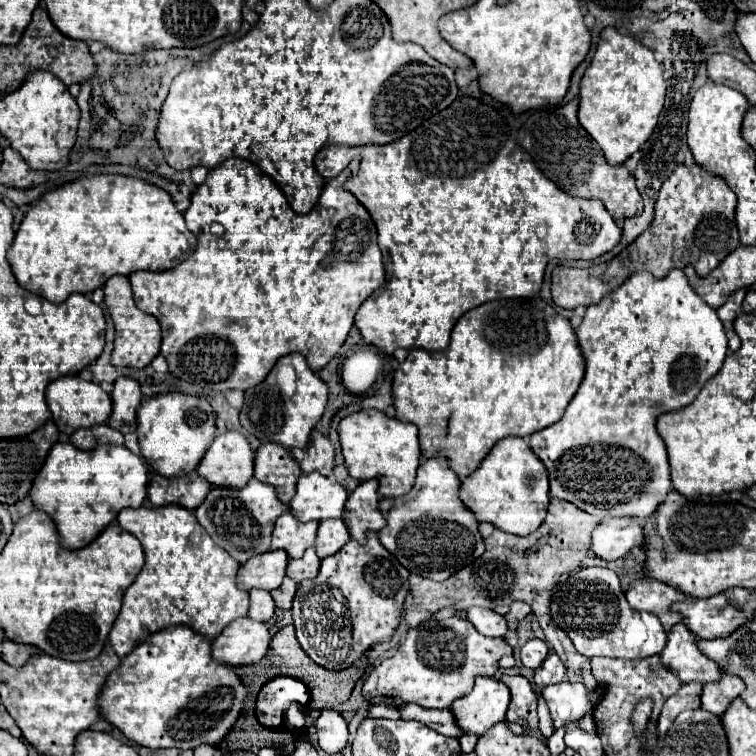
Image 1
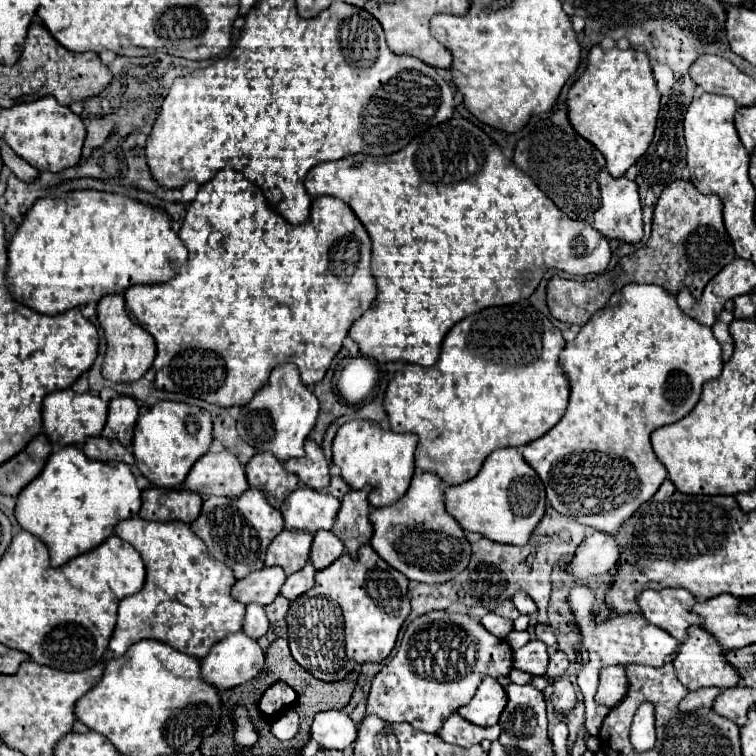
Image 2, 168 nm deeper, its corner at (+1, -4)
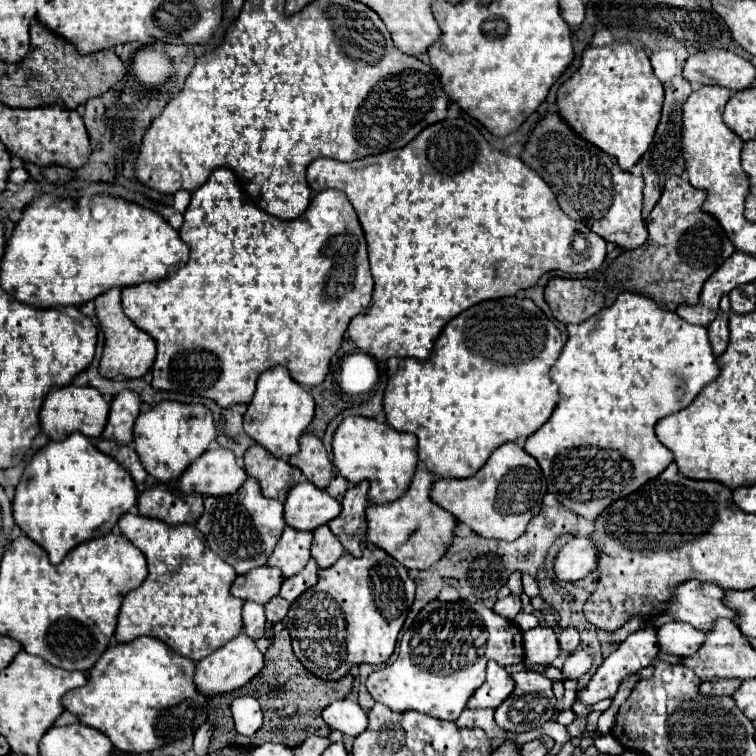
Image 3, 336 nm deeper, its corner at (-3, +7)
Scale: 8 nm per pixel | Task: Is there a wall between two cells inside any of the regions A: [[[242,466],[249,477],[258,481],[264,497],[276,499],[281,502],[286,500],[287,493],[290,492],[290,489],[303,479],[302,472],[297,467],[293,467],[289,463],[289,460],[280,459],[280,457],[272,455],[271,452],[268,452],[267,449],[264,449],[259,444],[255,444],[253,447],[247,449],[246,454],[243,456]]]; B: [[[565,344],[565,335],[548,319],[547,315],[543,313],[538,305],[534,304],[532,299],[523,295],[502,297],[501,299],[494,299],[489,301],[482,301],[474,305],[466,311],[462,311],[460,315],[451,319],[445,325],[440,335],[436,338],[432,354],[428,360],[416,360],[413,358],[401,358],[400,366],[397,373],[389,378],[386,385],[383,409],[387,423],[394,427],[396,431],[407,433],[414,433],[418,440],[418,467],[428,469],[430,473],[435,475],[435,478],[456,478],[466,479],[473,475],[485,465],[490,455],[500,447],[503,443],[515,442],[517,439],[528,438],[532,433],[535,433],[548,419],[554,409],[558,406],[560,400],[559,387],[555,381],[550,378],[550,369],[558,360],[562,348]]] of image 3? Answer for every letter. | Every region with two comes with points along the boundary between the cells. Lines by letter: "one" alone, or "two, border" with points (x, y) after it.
A: one
B: one

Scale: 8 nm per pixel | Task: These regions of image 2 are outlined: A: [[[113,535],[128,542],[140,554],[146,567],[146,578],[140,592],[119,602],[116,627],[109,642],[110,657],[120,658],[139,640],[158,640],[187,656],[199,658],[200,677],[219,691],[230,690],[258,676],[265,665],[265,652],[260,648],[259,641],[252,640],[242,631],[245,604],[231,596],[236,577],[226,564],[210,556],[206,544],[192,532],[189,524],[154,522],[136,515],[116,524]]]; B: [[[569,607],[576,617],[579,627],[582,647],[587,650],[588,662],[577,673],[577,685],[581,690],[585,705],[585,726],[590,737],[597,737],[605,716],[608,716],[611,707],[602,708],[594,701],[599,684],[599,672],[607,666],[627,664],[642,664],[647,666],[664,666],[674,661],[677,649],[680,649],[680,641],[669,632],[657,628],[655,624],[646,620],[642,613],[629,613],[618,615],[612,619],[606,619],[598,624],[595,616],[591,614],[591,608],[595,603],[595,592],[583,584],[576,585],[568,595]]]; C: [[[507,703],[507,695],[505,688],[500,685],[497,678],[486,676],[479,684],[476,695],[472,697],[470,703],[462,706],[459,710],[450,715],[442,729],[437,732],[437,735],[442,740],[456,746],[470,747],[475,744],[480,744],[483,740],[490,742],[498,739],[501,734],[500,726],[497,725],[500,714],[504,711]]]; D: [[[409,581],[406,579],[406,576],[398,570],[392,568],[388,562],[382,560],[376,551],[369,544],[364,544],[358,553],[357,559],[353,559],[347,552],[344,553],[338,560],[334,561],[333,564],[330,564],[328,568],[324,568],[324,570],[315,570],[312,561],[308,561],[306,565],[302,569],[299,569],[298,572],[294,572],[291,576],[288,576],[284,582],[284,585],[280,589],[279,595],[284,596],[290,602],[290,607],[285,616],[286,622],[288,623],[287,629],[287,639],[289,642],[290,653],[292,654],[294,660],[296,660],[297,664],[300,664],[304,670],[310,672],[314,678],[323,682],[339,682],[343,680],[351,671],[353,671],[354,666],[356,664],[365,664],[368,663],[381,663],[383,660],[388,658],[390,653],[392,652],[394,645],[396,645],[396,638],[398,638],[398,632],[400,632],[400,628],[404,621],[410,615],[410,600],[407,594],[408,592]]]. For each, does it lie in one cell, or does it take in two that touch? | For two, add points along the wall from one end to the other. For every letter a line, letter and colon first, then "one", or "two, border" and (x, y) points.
A: two, border (241, 631), (235, 631), (224, 636), (209, 650), (201, 661)
B: one
C: two, border (457, 710), (471, 723), (484, 727), (496, 725)
D: two, border (317, 570), (314, 574), (314, 583), (311, 588), (290, 602)

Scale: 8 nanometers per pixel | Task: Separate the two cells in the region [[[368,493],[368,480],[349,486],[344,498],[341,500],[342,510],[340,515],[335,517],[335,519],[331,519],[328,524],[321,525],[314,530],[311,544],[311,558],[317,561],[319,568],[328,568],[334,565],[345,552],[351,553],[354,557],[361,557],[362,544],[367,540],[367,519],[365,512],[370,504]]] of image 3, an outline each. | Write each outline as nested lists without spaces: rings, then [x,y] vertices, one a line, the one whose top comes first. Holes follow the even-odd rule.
[[[368,480],[349,486],[341,500],[342,510],[340,515],[328,522],[328,527],[338,537],[345,552],[351,553],[354,557],[361,557],[362,544],[367,540],[365,512],[370,504],[368,493]]]
[[[328,524],[321,525],[313,532],[311,558],[317,561],[319,568],[328,568],[345,553],[342,543],[332,533]]]

